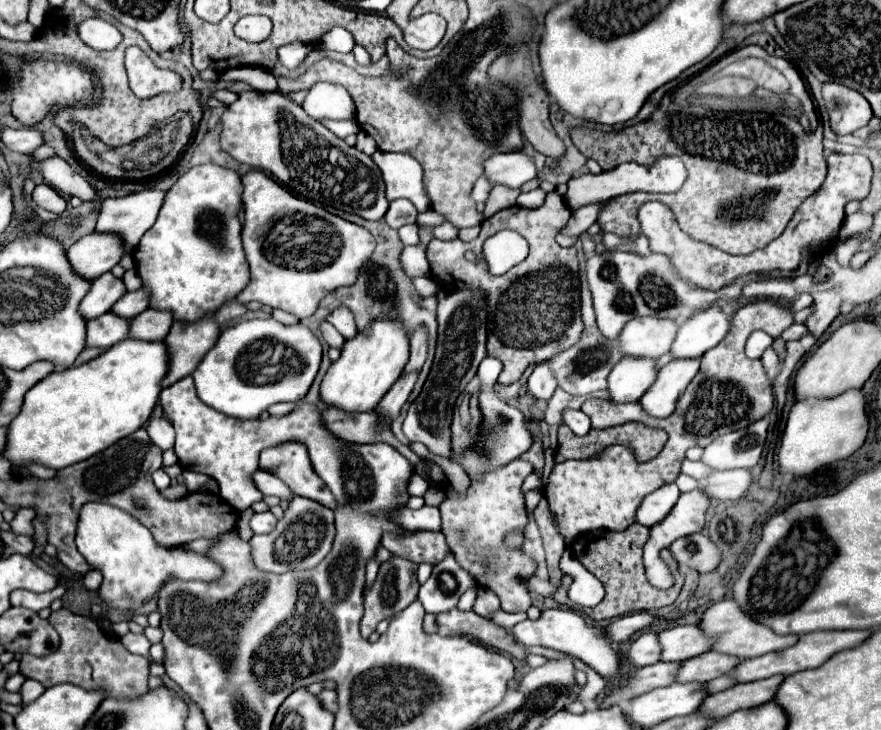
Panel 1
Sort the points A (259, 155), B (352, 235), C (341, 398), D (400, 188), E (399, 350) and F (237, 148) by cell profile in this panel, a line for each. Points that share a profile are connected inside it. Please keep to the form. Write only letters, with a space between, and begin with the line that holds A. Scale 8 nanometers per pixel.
A F
B
C E
D

